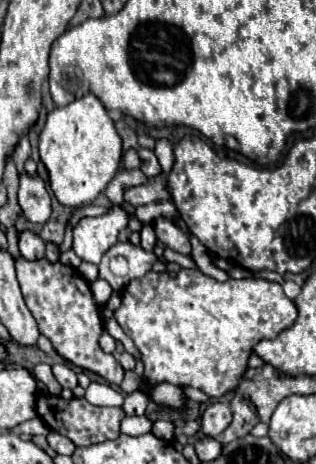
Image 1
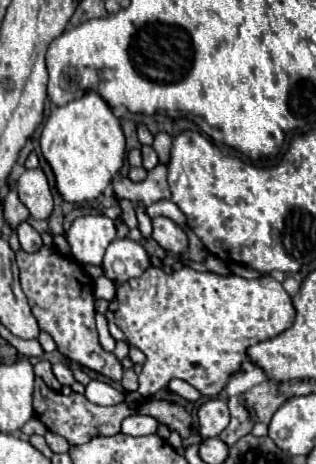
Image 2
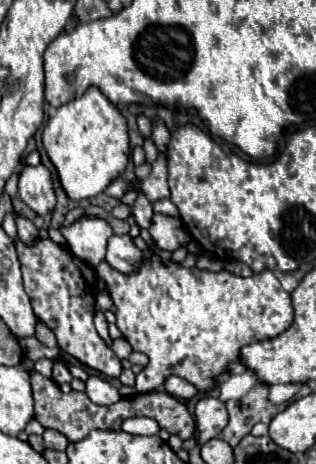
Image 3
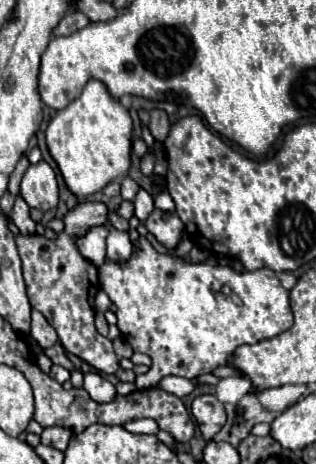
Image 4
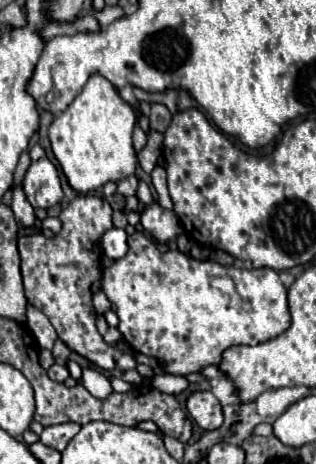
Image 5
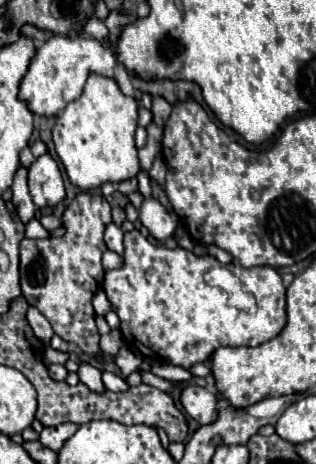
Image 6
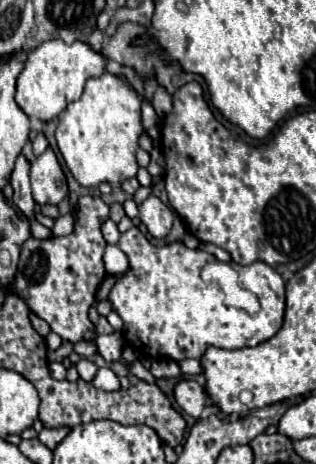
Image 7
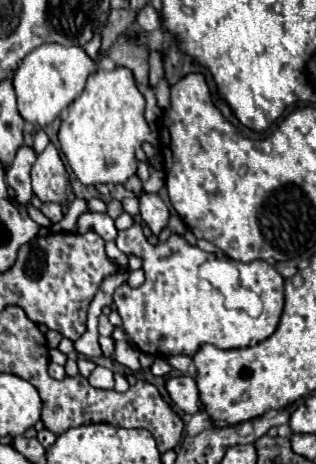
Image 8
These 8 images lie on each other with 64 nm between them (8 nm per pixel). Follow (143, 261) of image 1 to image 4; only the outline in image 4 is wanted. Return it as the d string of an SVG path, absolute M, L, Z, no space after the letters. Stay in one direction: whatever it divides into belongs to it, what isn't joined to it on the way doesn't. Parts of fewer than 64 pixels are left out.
M112 228L106 238L106 258L114 264L124 264L130 260L132 252L134 252L134 246L128 238L128 232L120 232Z

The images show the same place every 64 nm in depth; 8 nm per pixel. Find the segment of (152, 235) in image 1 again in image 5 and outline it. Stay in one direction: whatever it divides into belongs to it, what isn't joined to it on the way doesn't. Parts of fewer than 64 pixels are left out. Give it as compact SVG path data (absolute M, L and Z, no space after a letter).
M140 182L140 188L138 188L138 192L136 192L136 198L138 198L138 202L140 202L138 212L142 212L146 206L150 206L150 204L154 202L154 198L152 198L150 188L148 188L148 184L146 184L146 182Z

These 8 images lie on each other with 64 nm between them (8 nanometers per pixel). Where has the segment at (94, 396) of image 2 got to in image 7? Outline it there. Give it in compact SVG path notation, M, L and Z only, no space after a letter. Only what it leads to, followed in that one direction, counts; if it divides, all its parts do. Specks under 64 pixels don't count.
M82 358L82 360L76 364L76 368L78 368L78 374L80 374L80 378L82 378L84 382L92 384L92 380L94 380L94 376L96 376L96 372L98 372L98 366L96 366L94 362L90 362L90 360Z

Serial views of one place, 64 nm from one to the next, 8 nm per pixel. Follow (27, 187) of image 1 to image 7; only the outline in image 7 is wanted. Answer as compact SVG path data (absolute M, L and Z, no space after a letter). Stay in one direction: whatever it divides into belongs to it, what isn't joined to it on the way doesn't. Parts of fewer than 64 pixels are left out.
M50 148L32 162L30 182L32 182L32 196L40 206L58 204L68 194L62 168Z

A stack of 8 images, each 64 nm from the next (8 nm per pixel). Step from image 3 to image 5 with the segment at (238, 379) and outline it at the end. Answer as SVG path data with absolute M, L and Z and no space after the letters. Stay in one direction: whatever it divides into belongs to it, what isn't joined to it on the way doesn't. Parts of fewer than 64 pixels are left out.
M208 366L202 374L212 384L212 392L218 396L222 406L226 406L226 404L240 404L240 396L234 392L232 380L228 380L228 376L220 372L217 366Z

